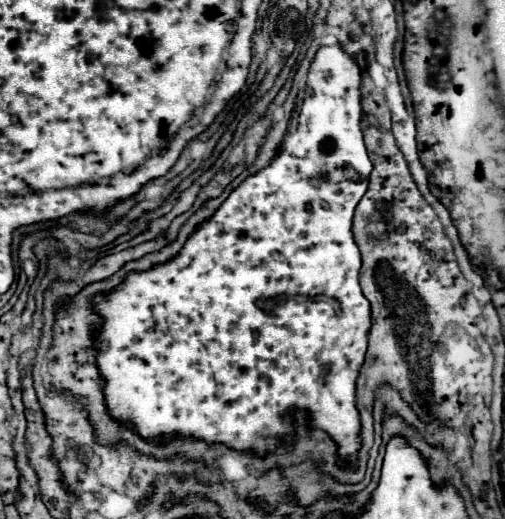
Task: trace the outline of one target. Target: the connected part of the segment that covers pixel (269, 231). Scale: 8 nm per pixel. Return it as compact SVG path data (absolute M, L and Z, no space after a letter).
M340 46L320 48L308 72L304 104L298 108L298 114L294 114L280 154L270 162L270 166L260 170L256 176L246 178L216 210L216 214L198 226L198 230L188 238L182 252L174 260L148 272L130 272L114 292L94 298L96 312L104 316L104 326L94 346L98 348L98 370L106 380L106 406L114 418L126 420L126 424L134 426L140 436L158 442L170 436L194 436L206 442L222 442L230 448L252 450L264 456L268 450L276 448L280 436L292 432L292 422L286 412L292 408L308 408L312 412L312 426L322 428L332 436L342 458L354 458L356 450L360 448L360 416L356 410L354 382L364 362L368 344L366 334L370 330L370 304L362 296L358 284L360 252L350 230L354 208L368 188L368 176L372 170L372 162L360 132L360 79L361 69L358 64Z

